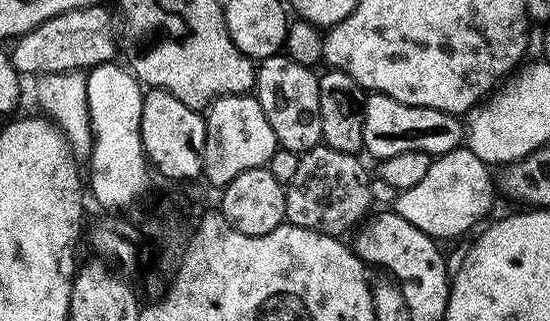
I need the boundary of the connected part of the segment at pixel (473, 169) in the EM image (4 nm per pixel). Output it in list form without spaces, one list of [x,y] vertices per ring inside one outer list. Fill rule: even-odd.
[[[456,146],[437,155],[428,177],[412,191],[397,195],[392,210],[432,239],[443,240],[473,231],[491,213],[492,200],[488,165],[467,146]]]

